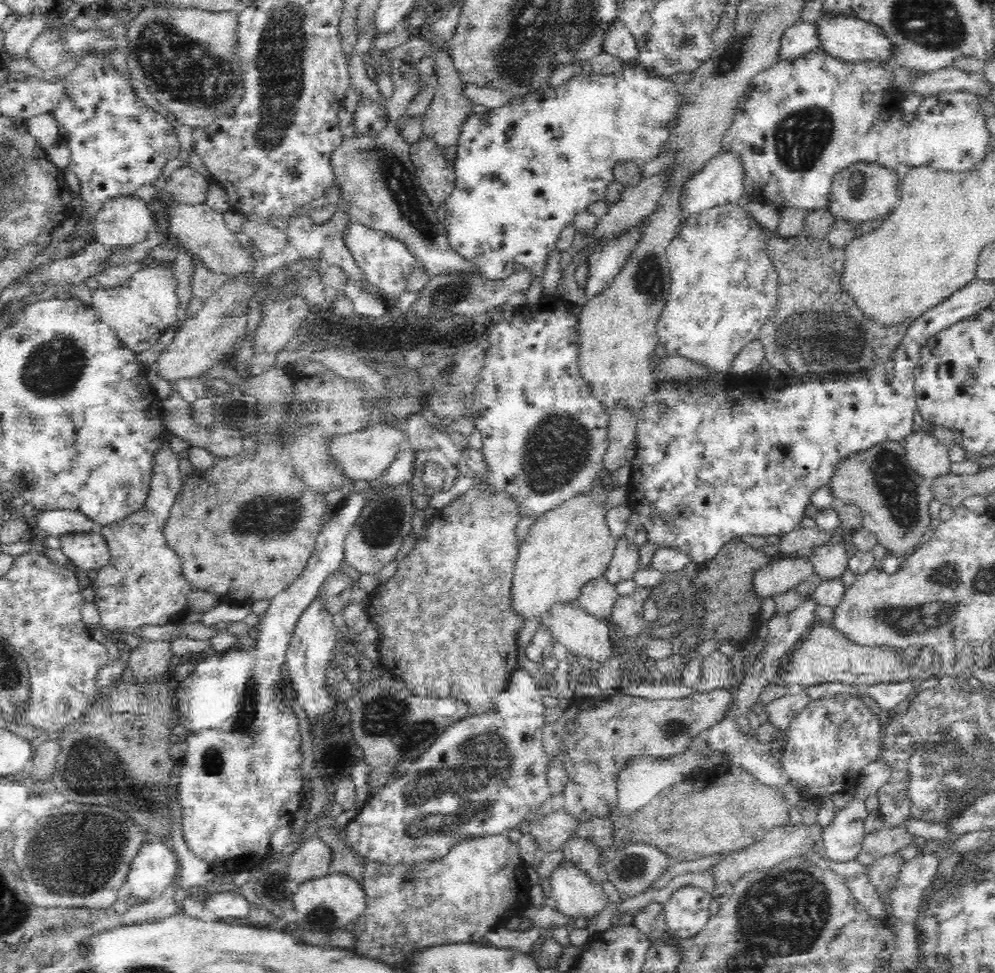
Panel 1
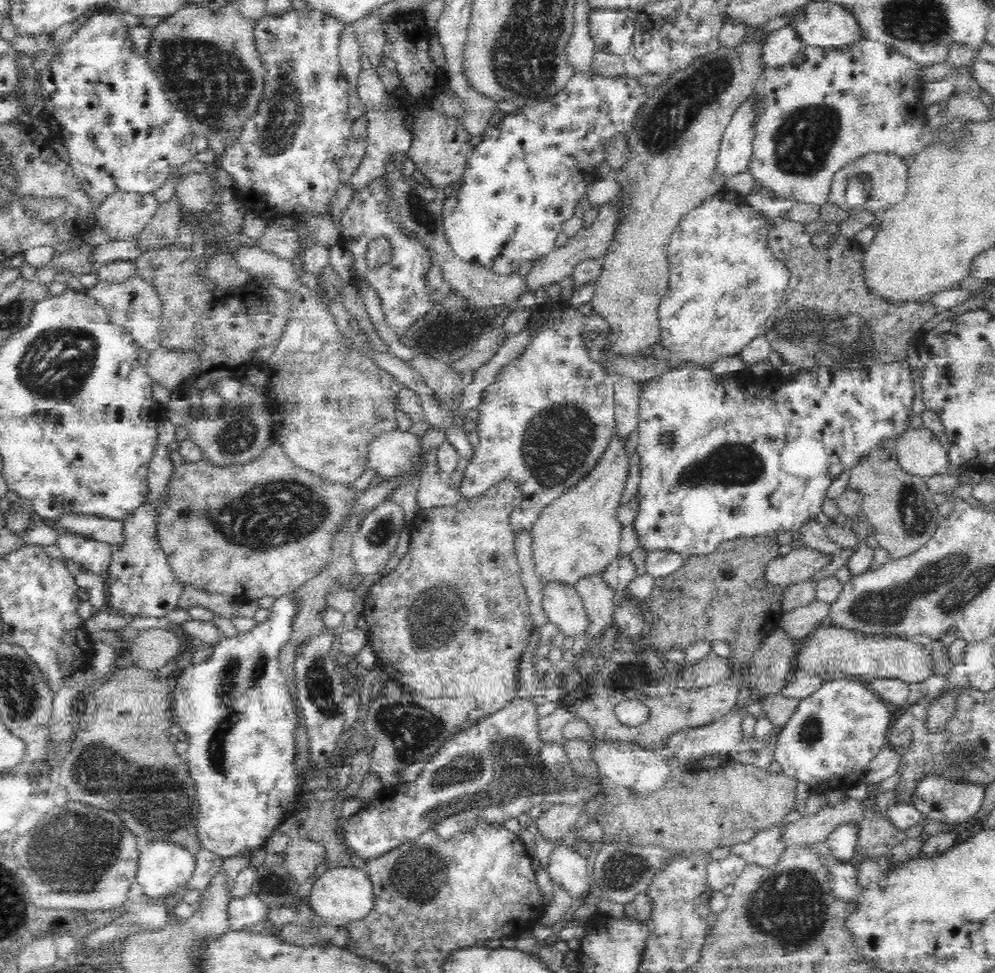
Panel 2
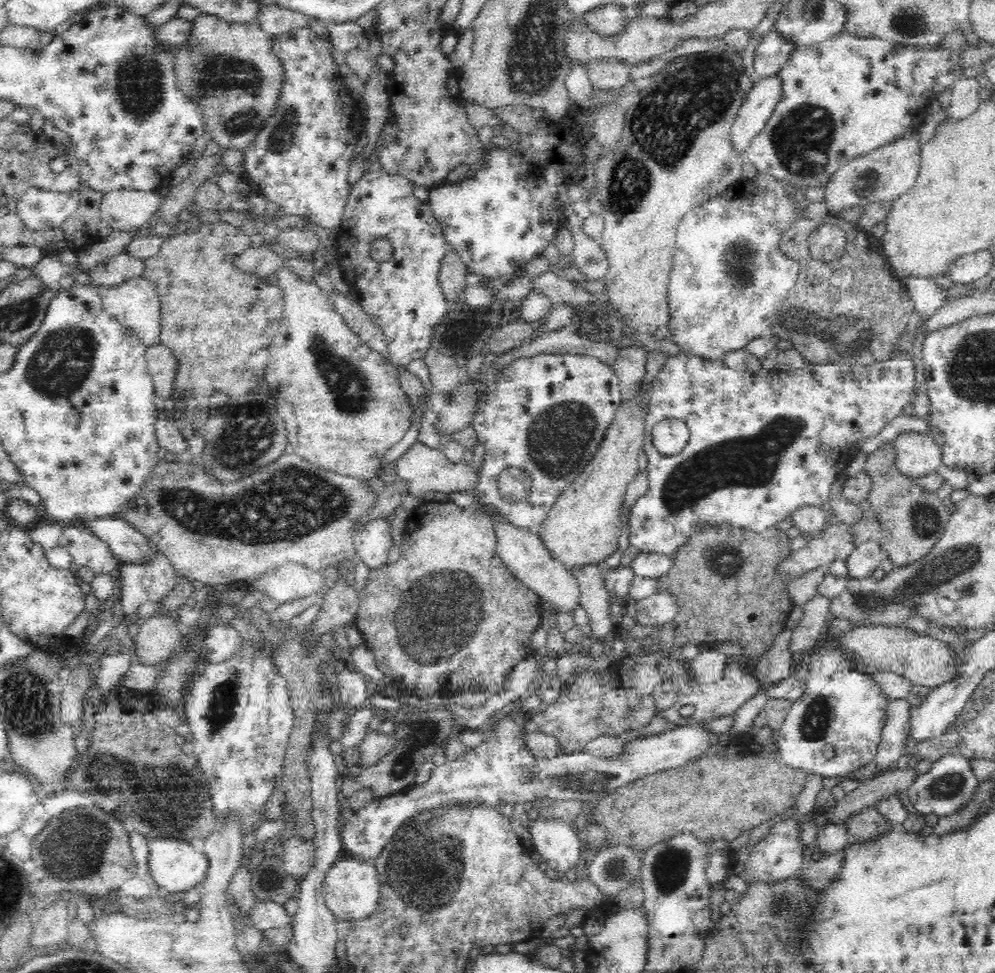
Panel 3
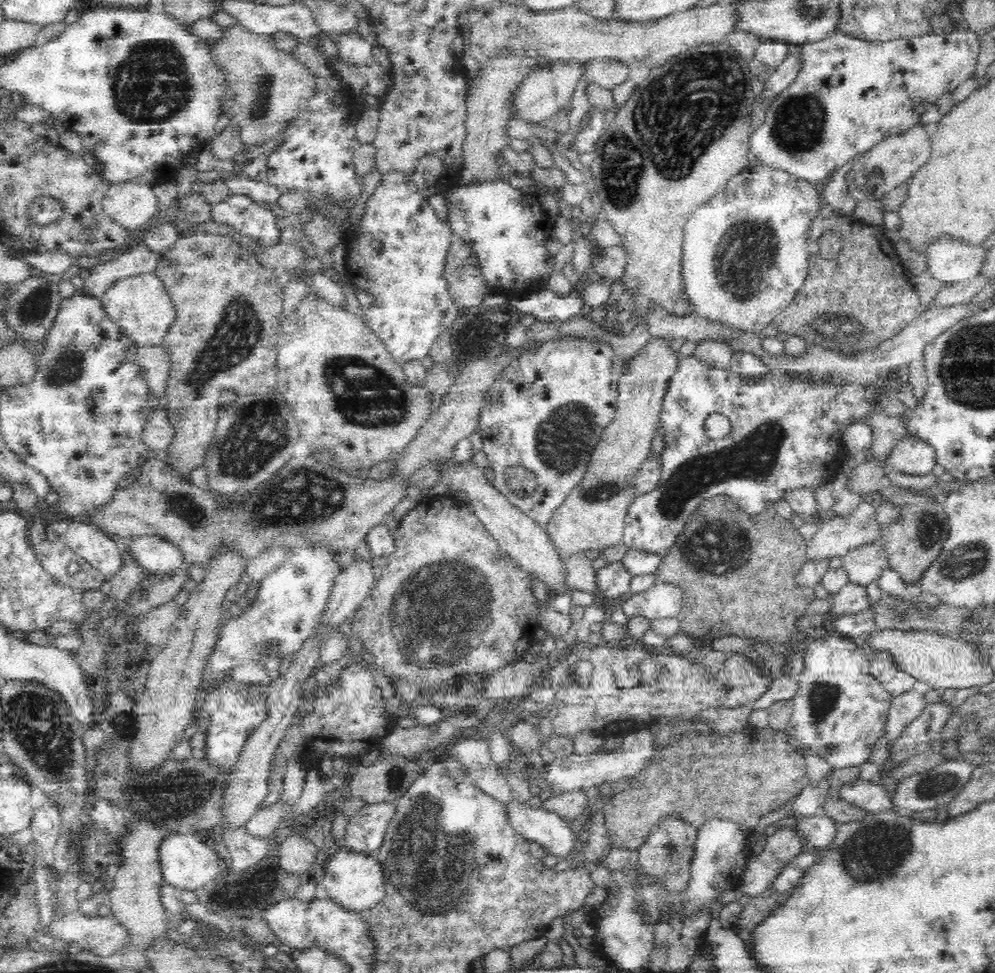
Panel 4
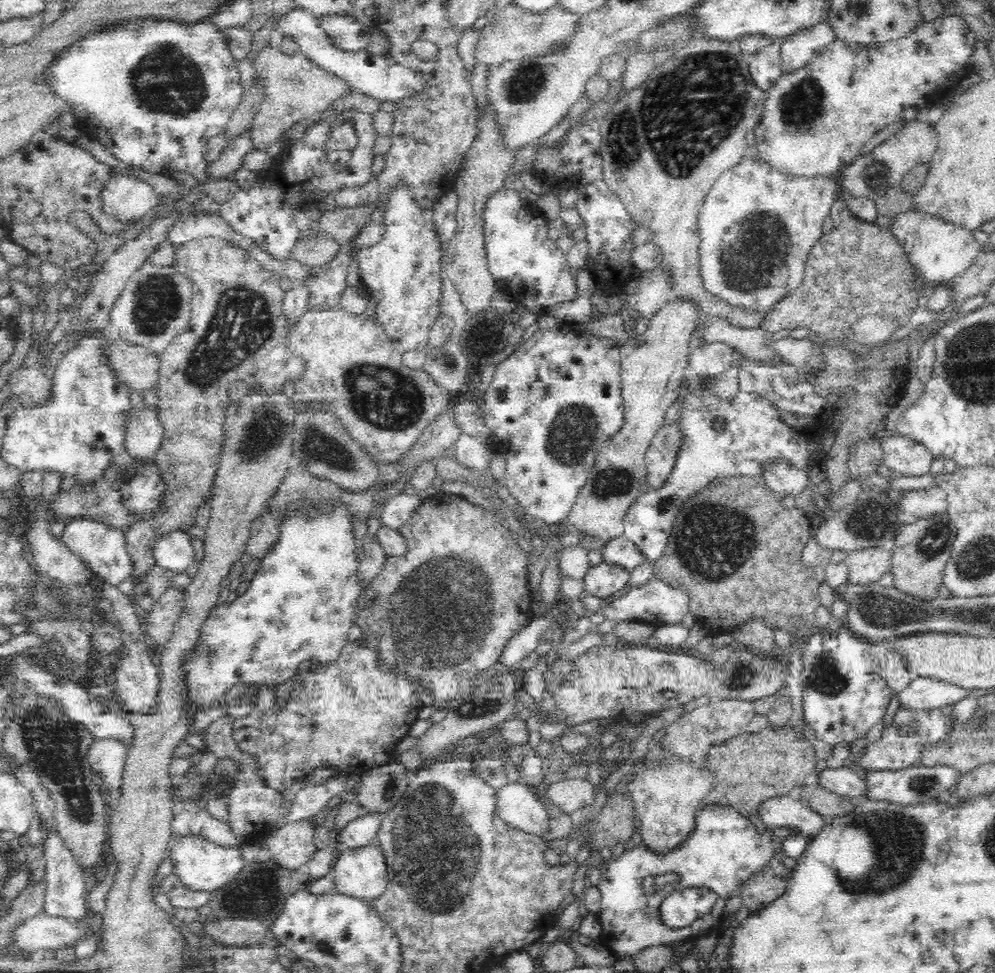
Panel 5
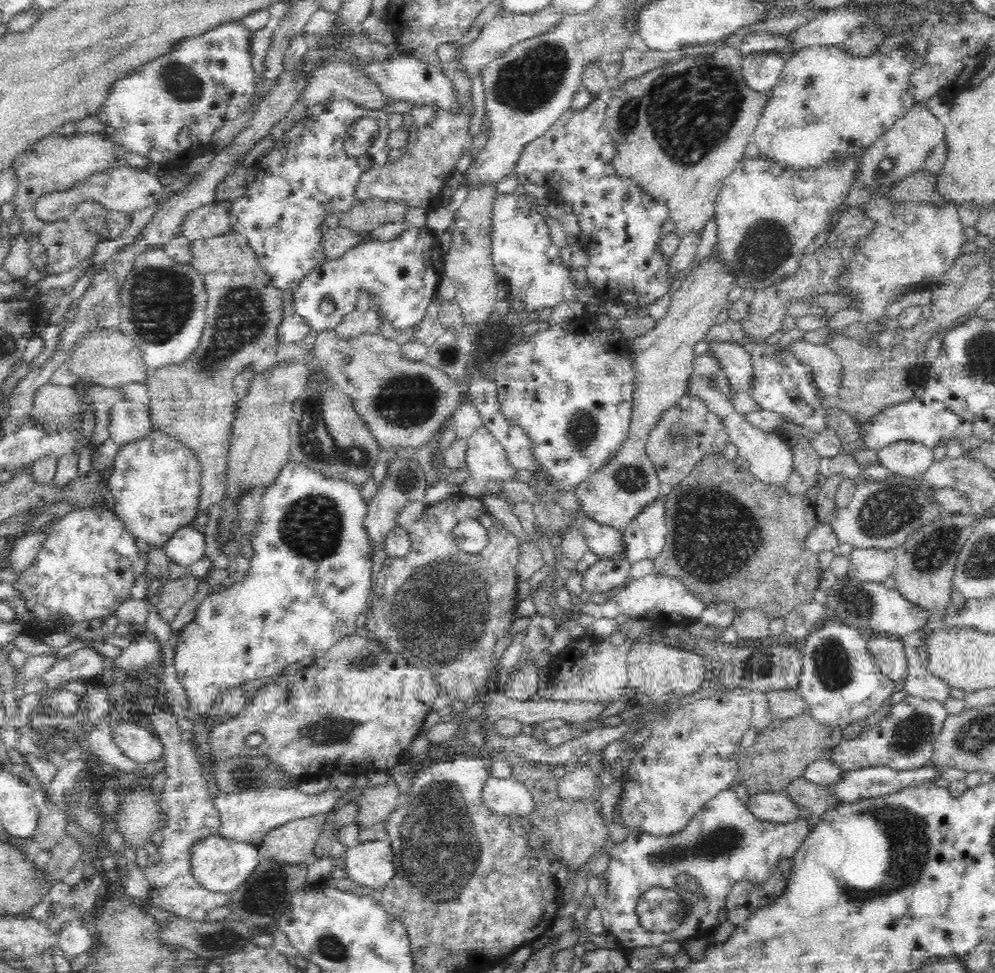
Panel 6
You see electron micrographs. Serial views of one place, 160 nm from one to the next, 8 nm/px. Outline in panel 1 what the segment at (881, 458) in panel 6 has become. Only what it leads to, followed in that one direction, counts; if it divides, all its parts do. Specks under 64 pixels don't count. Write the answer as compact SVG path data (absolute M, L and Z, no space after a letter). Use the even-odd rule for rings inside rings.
M914 430L904 442L906 457L910 467L923 476L925 481L931 481L951 472L949 448L940 443L931 433Z

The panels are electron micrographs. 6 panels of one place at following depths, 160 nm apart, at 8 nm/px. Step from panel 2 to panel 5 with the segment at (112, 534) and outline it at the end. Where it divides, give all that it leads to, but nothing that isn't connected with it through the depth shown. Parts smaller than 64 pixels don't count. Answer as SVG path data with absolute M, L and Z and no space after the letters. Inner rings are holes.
M181 530L164 534L154 546L155 564L176 573L186 571L195 562L192 540L189 533Z

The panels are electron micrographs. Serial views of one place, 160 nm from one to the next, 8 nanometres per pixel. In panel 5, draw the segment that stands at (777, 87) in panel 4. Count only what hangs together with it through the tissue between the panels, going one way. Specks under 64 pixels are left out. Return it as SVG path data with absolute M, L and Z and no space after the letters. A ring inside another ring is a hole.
M828 20L798 29L780 40L782 74L803 67L816 53L838 40L836 29Z

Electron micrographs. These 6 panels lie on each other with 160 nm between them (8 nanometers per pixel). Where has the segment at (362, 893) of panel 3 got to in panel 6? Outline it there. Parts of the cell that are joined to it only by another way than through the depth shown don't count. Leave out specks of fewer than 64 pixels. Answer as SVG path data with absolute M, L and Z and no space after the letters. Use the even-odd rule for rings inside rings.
M365 841L345 854L345 876L361 886L373 888L377 895L396 874L390 841Z

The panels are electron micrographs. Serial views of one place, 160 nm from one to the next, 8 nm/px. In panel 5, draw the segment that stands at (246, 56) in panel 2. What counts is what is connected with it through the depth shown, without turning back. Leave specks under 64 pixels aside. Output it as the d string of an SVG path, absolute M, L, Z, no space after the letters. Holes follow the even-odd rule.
M269 45L254 58L255 74L267 78L266 100L260 104L256 118L252 120L252 144L256 150L266 152L273 144L282 140L288 128L305 122L310 116L324 112L332 102L354 92L352 86L336 74L316 65L302 52L286 54L281 48Z

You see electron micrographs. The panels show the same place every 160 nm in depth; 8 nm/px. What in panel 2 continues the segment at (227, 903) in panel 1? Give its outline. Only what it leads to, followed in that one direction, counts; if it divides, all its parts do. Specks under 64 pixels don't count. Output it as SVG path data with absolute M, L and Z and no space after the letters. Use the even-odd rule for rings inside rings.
M256 893L247 898L232 899L229 905L229 919L232 931L252 932L256 924L266 922L270 907Z

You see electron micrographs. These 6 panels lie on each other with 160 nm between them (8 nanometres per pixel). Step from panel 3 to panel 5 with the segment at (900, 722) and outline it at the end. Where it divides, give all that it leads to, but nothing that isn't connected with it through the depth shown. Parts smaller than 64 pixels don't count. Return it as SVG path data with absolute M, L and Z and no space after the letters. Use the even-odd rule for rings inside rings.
M914 676L911 683L898 693L898 700L900 707L931 709L953 706L962 698L978 693L974 689L966 690L944 680Z

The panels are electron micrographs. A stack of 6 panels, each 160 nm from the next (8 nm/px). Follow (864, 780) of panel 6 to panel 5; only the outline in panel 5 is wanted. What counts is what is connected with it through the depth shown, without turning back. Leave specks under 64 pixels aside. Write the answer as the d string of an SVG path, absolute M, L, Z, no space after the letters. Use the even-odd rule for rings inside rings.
M917 765L914 767L903 768L898 771L888 769L868 771L865 777L865 799L887 800L894 804L916 804L923 803L938 797L942 791L950 789L956 784L960 775L952 768L944 765L939 767L927 767Z

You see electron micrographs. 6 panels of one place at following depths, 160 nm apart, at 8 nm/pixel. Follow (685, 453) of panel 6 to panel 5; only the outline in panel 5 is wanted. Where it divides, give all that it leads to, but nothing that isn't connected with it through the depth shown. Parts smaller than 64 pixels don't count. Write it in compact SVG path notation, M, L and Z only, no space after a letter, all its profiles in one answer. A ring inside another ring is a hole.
M681 420L663 425L647 451L648 483L652 489L660 489L669 480L674 471L679 453L685 444L685 434Z

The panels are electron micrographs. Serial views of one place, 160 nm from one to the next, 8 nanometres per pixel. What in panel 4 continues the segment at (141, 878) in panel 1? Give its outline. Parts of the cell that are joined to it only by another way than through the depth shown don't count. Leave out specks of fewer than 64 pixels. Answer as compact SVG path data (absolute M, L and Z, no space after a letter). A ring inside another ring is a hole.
M196 832L171 833L160 846L160 865L162 865L163 879L168 885L177 889L197 891L215 881L219 881L224 876L224 872L229 871L228 864L224 858L214 850L213 842L207 837Z

